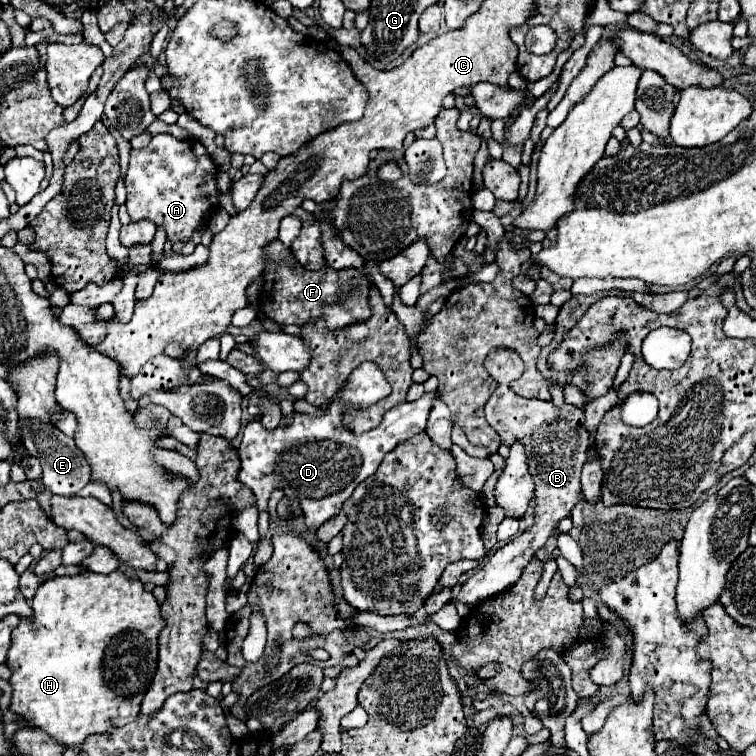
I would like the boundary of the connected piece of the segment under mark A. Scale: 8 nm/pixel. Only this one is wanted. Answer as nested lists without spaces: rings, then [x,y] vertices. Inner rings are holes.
[[[166,133],[154,135],[146,149],[132,149],[130,153],[130,167],[124,181],[130,219],[152,221],[158,229],[166,231],[172,243],[190,241],[192,233],[208,225],[210,217],[220,209],[216,173],[218,167],[198,139],[176,139]]]

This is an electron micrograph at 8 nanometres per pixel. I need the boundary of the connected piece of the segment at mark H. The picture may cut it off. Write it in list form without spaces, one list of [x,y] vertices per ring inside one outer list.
[[[116,569],[114,573],[108,573],[108,575],[100,575],[100,573],[92,573],[92,571],[80,571],[74,577],[54,575],[36,589],[36,595],[32,597],[32,609],[34,609],[34,617],[20,619],[20,625],[12,631],[12,647],[8,651],[8,661],[6,661],[6,665],[12,669],[10,685],[14,689],[10,711],[20,715],[26,721],[32,721],[36,727],[46,731],[52,739],[62,741],[68,747],[80,745],[80,743],[84,743],[84,739],[88,735],[104,733],[108,727],[122,727],[130,721],[134,721],[140,713],[140,703],[142,703],[142,699],[154,679],[156,667],[158,667],[158,635],[164,629],[160,605],[158,605],[156,597],[144,589],[144,583],[140,583],[138,577],[126,577],[126,573],[122,569]]]

